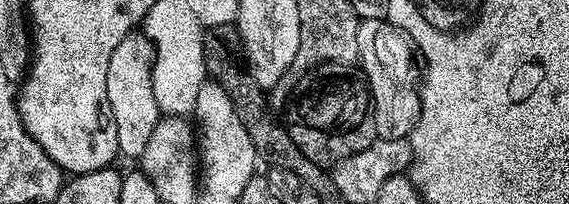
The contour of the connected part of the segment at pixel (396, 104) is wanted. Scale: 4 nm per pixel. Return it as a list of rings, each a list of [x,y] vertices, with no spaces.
[[[388,22],[383,23],[381,28],[382,40],[375,42],[374,52],[367,56],[365,53],[361,57],[360,68],[367,81],[372,82],[372,107],[379,137],[383,140],[405,140],[422,113],[420,84],[416,72],[414,76],[415,53],[411,41],[399,28],[392,27]]]

